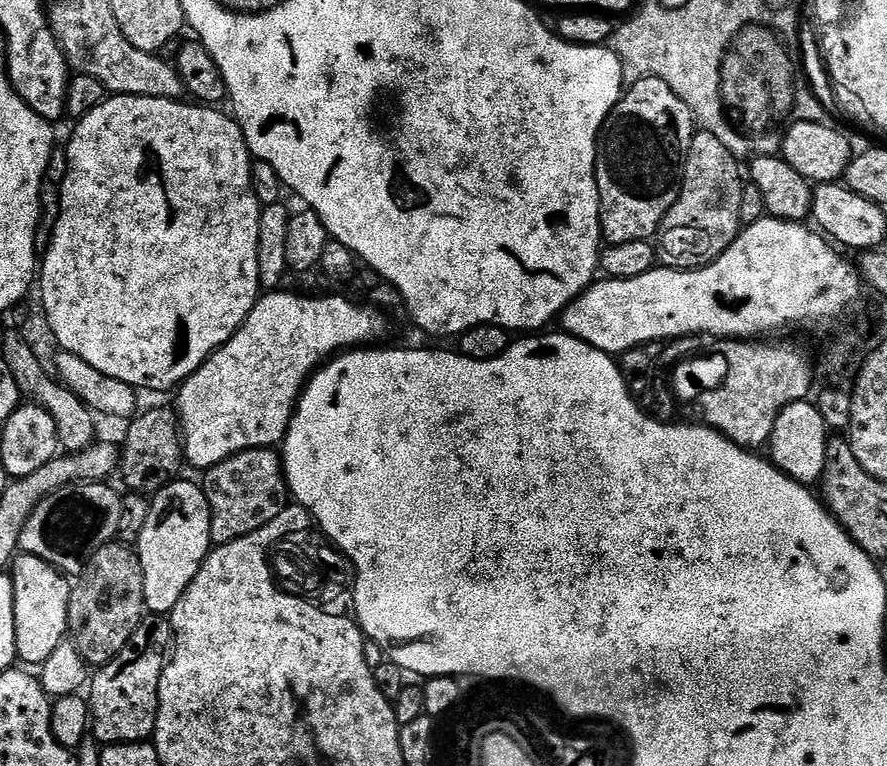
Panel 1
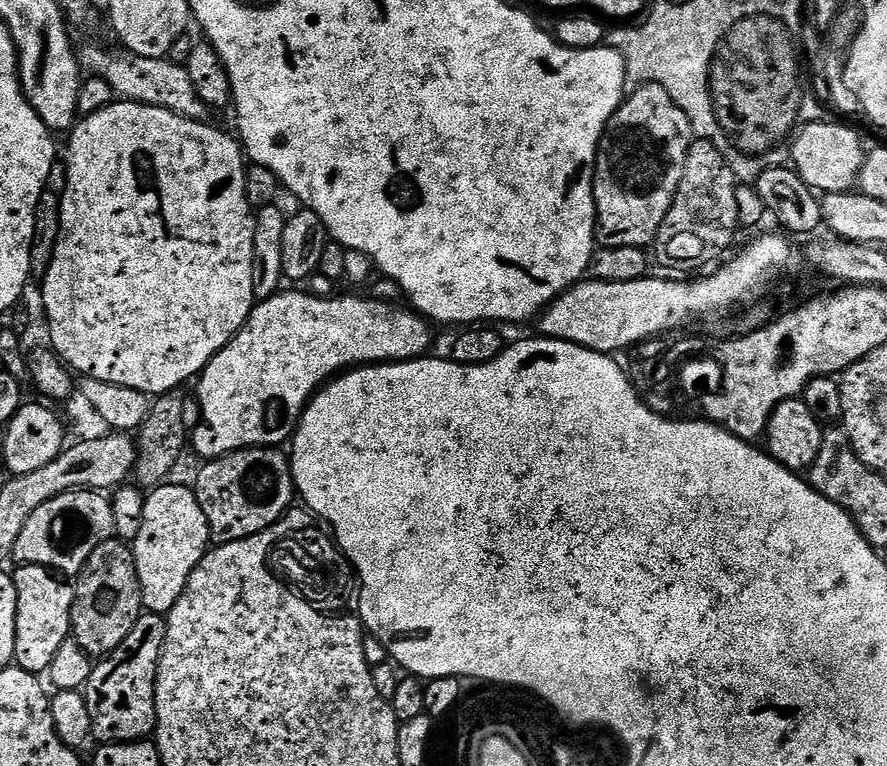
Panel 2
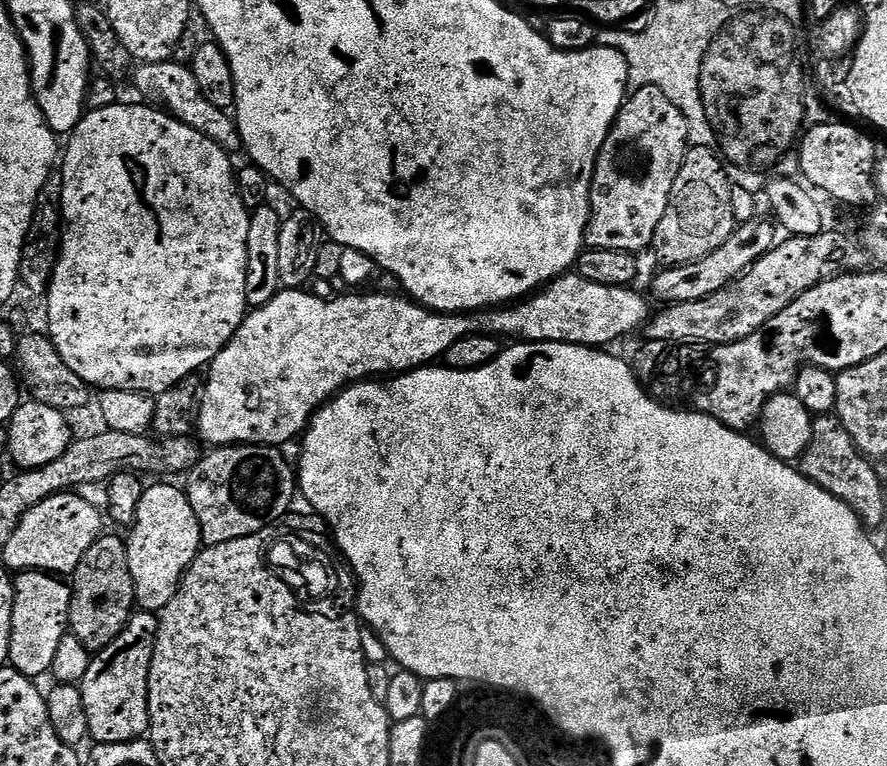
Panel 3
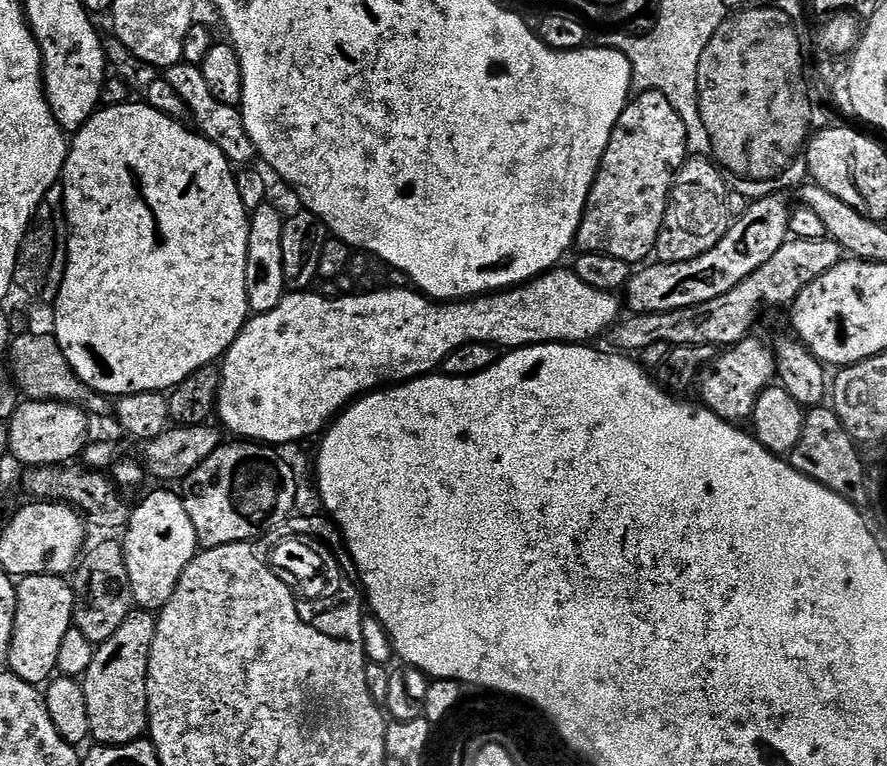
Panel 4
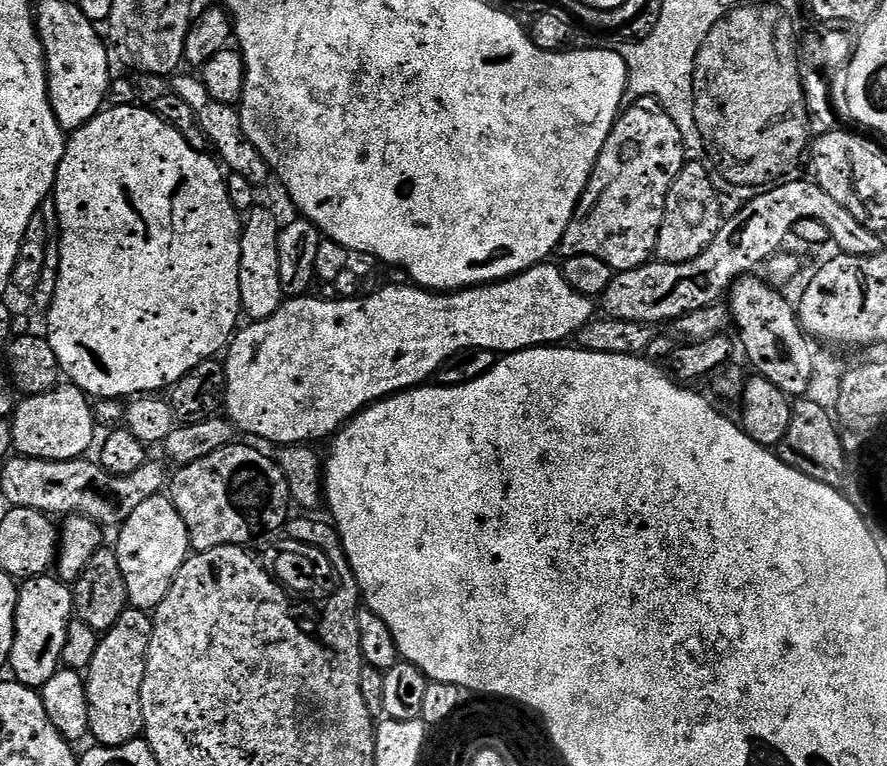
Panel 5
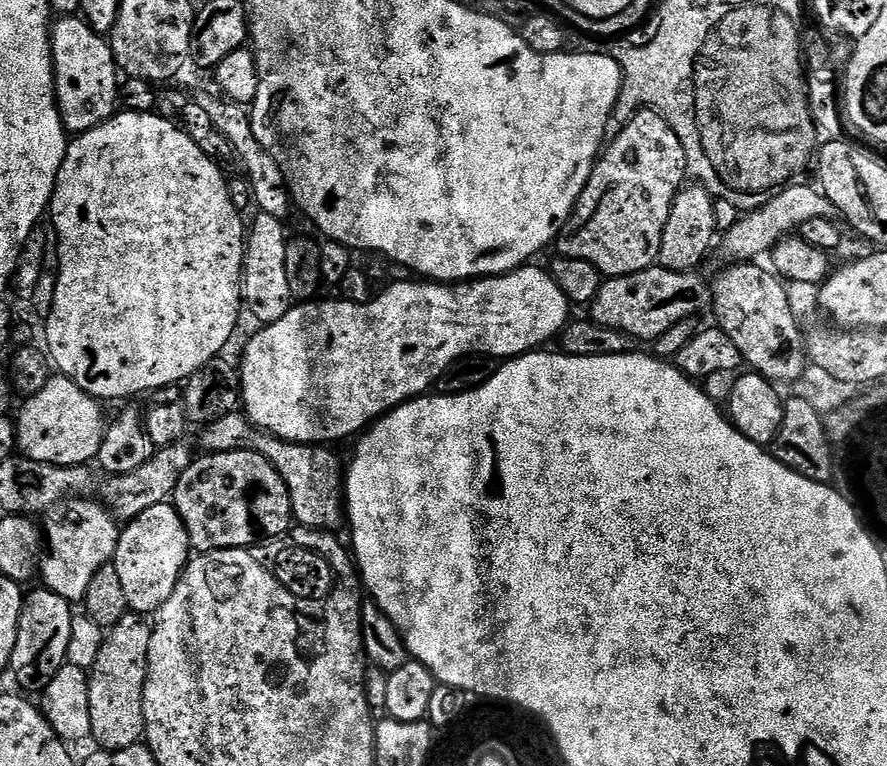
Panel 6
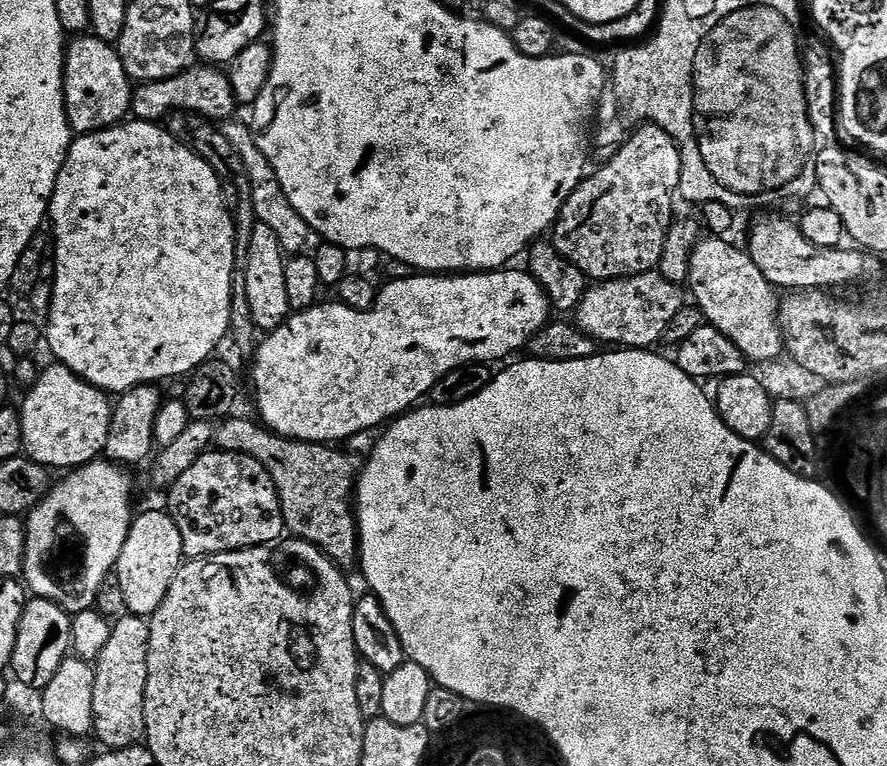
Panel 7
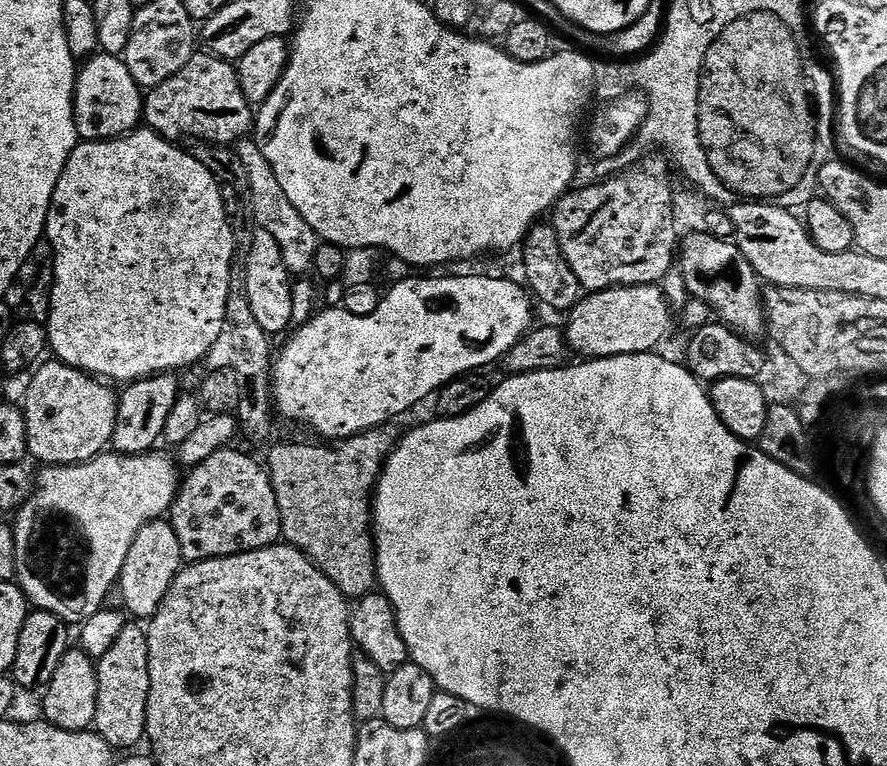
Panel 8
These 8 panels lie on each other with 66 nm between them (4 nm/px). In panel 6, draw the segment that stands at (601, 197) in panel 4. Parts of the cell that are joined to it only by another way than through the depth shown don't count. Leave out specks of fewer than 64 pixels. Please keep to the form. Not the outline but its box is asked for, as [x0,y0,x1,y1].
[554,110,686,278]

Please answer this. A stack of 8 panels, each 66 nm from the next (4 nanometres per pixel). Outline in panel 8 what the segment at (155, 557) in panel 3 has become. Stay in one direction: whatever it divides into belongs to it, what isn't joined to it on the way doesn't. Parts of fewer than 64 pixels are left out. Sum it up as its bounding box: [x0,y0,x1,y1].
[118,518,181,618]

